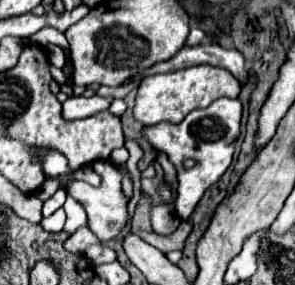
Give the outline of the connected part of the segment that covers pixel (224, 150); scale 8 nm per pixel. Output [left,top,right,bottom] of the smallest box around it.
[142,97,242,219]

